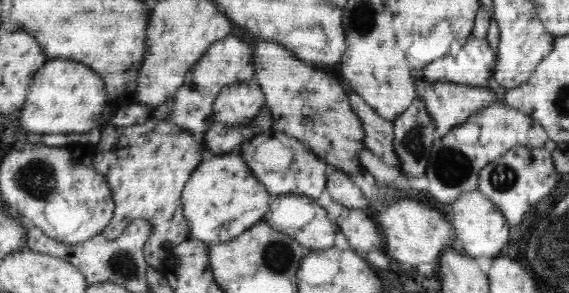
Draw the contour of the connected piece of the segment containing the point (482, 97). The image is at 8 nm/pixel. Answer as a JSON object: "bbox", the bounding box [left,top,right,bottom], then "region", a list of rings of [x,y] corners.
{"bbox":[415,72,497,138],"region":[[[415,72],[415,95],[426,106],[426,112],[434,121],[436,138],[445,136],[454,126],[466,121],[472,114],[486,109],[493,104],[497,94],[490,87],[472,87],[471,85],[449,84],[446,82],[428,82],[419,72]]]}

